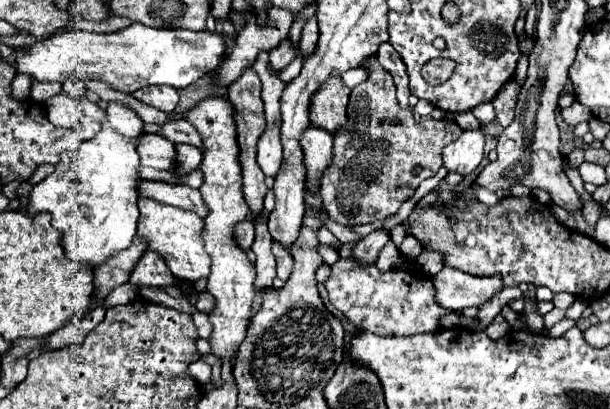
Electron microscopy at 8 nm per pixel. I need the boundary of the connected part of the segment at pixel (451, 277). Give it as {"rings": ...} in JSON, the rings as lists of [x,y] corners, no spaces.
{"rings":[[[442,268],[432,280],[436,280],[436,300],[440,300],[440,306],[452,310],[482,306],[504,288],[498,274],[480,278],[456,268]]]}

